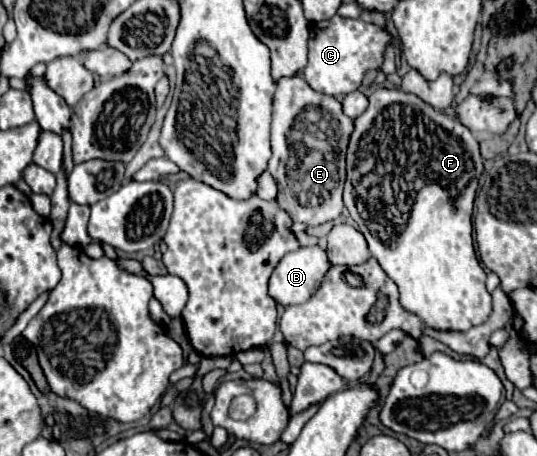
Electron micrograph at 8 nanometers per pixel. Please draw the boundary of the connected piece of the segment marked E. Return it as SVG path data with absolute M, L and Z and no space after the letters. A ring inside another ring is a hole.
M303 77L281 79L277 83L277 91L273 97L273 123L271 123L273 155L269 159L269 171L271 171L273 179L277 181L279 205L295 221L303 221L309 227L315 227L315 225L335 219L341 213L341 209L343 209L341 191L343 191L343 179L345 179L343 159L345 159L347 139L351 135L351 123L353 121L347 119L347 115L343 115L341 103L335 97L313 91Z

